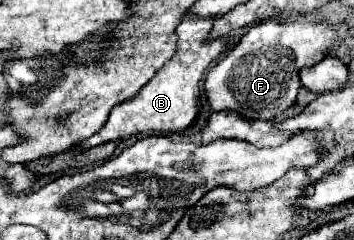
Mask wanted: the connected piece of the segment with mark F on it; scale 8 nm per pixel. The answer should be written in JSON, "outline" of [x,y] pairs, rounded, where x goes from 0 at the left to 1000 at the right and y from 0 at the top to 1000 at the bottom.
{"outline":[[[751,88],[706,113],[644,229],[582,313],[576,371],[599,463],[661,463],[689,496],[768,504],[836,429],[847,288],[904,254],[944,179],[944,121],[921,96]]]}

